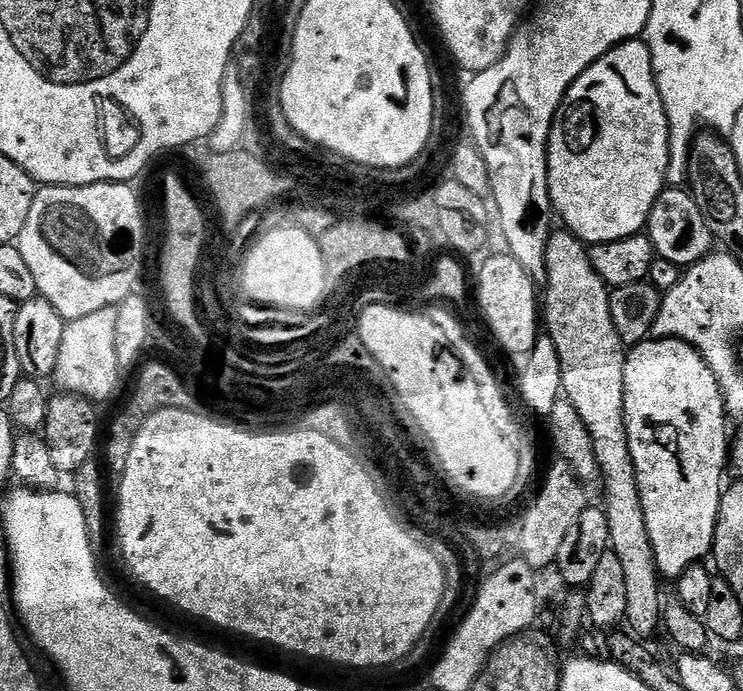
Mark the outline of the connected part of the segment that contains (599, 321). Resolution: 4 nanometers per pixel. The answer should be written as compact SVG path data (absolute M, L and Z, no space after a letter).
M567 230L553 231L546 242L546 274L544 275L546 283L544 288L544 300L542 296L542 324L546 329L546 334L554 342L554 346L558 350L558 362L562 366L562 392L568 401L574 406L574 410L578 410L578 418L582 418L582 422L586 422L586 430L590 430L590 438L594 442L594 458L598 458L598 466L600 467L600 475L602 477L602 485L604 484L604 501L602 507L606 518L610 522L610 542L612 543L610 551L616 555L618 562L622 562L622 570L626 577L626 614L624 619L627 627L631 629L637 637L646 638L655 628L659 629L662 624L662 595L660 596L660 584L662 585L662 577L656 570L656 559L654 558L654 546L650 546L650 534L646 534L646 518L642 514L642 498L638 490L638 478L634 470L634 462L630 454L630 442L628 441L628 431L626 430L626 418L624 417L624 358L626 355L626 345L618 338L618 330L614 330L614 318L610 318L610 302L608 301L608 293L610 291L607 284L601 280L600 275L594 270L594 266L588 257L588 248L583 240L579 240Z

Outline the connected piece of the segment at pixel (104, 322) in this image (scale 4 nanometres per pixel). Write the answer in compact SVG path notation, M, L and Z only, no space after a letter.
M116 308L94 310L86 318L69 320L62 334L62 350L58 350L58 362L54 373L57 389L83 396L85 400L101 402L116 392L122 373L118 366L118 354L114 354L114 322Z

